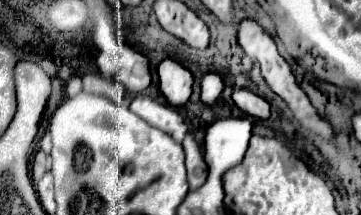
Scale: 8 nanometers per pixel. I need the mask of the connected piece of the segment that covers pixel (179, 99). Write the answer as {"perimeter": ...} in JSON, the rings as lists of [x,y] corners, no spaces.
{"perimeter":[[[166,59],[158,67],[158,77],[160,77],[160,91],[164,93],[170,105],[182,107],[188,103],[194,85],[194,77],[188,69],[178,65],[176,61]]]}

